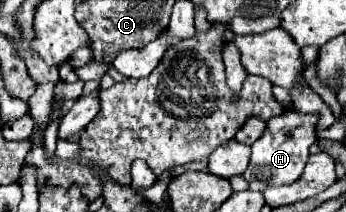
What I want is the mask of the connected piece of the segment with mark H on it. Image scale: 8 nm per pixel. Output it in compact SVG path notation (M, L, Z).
M288 109L280 117L272 117L272 121L268 121L266 131L252 145L250 165L244 173L244 179L250 183L252 191L264 191L272 185L288 185L302 175L310 155L308 147L316 135L316 121L316 113L296 113L294 109Z

